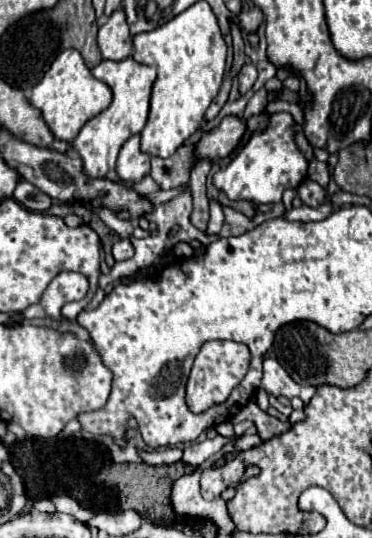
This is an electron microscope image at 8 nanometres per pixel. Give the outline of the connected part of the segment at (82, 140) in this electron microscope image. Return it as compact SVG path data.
M127 57L127 59L119 61L119 63L105 59L97 67L93 67L91 73L99 81L103 81L103 83L107 83L111 87L113 101L105 111L101 111L97 117L93 117L91 121L85 123L85 127L81 129L81 133L77 135L77 139L71 145L81 155L83 163L85 163L85 173L89 177L105 177L107 171L115 167L117 155L119 155L123 143L131 135L141 133L141 129L147 123L149 95L151 95L151 87L155 83L157 71L153 67L143 65L143 63L135 63L133 57Z

